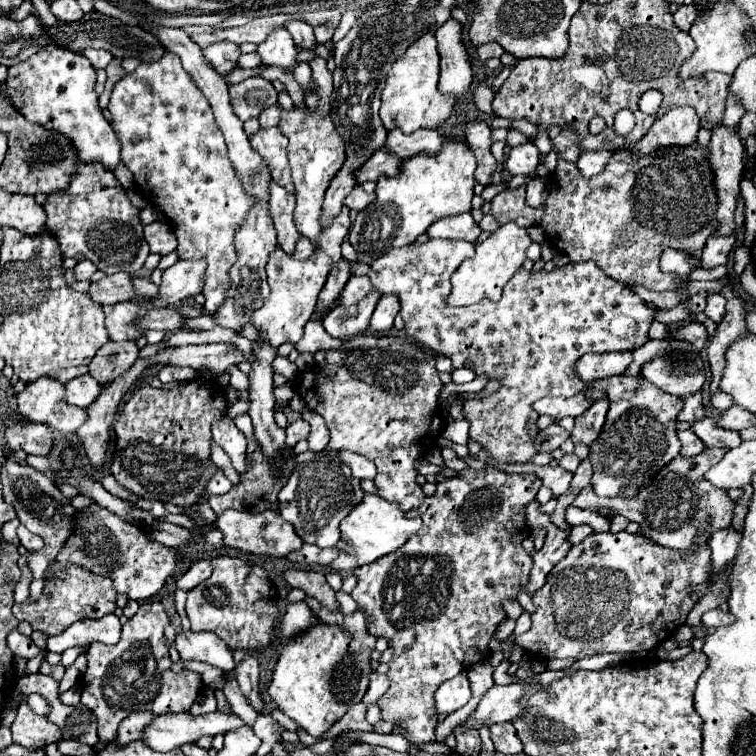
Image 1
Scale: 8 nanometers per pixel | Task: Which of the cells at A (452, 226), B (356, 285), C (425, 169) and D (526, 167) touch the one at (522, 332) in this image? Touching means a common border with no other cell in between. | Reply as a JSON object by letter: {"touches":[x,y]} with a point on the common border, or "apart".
{"A":{"touches":[453,240]},"B":{"touches":[370,281]},"C":{"touches":[392,248]},"D":"apart"}

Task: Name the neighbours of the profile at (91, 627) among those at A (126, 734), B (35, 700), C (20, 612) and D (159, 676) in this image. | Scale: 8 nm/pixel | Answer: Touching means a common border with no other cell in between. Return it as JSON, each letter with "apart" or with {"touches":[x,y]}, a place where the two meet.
{"A":"apart","B":"apart","C":{"touches":[65,628]},"D":{"touches":[108,644]}}

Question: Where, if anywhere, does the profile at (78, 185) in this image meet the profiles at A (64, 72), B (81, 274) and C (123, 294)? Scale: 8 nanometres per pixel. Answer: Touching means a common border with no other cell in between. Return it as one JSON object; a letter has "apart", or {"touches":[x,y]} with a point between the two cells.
{"A":{"touches":[100,162]},"B":{"touches":[91,261]},"C":{"touches":[117,272]}}

